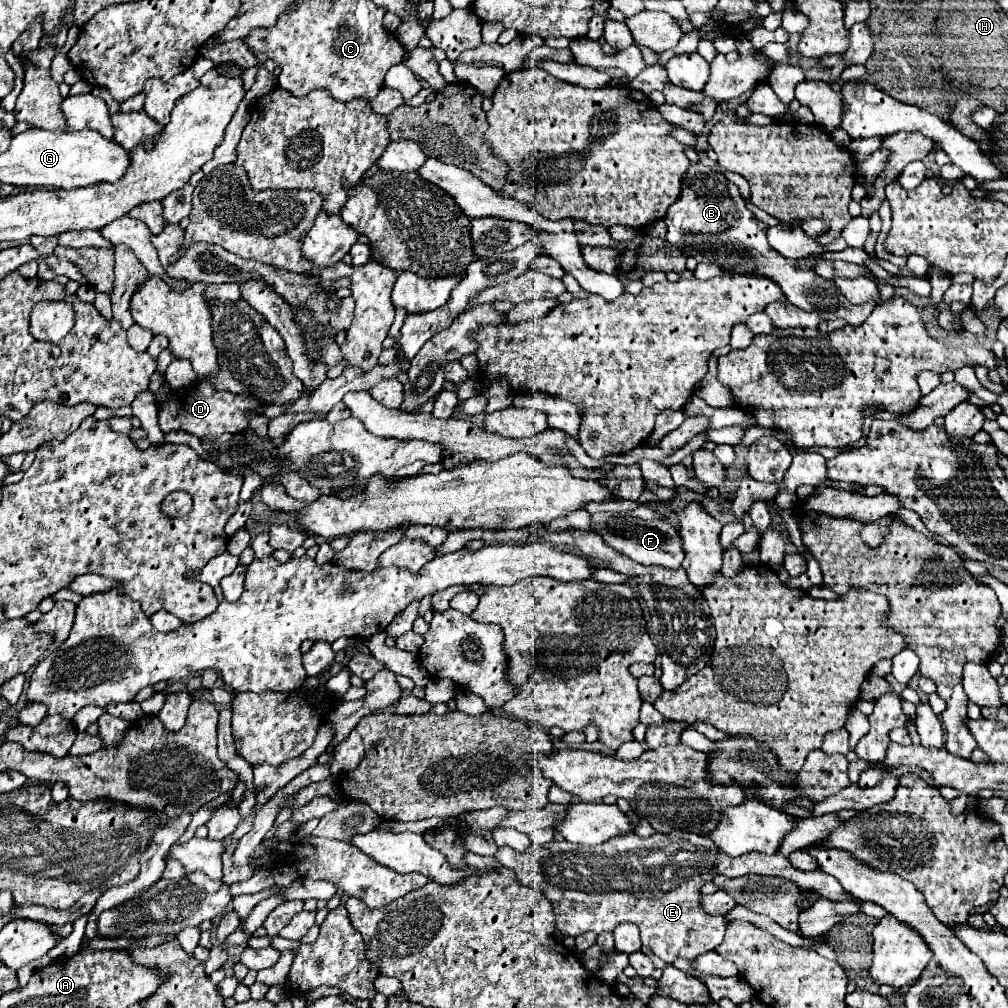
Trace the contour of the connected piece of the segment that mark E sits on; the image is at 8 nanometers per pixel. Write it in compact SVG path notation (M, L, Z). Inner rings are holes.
M685 831L667 835L655 833L647 839L627 833L595 847L567 841L553 841L545 847L531 845L523 853L513 851L511 847L499 847L495 861L501 867L511 869L519 885L543 891L557 913L555 927L565 935L577 937L583 931L613 931L619 923L629 921L641 929L643 945L667 963L673 963L675 957L691 961L723 941L727 919L709 915L701 907L701 887L715 875L741 877L755 873L781 877L795 883L799 889L815 889L821 897L831 901L849 897L835 877L823 871L805 873L793 869L781 853L729 857L709 837Z

